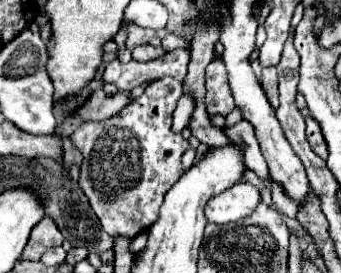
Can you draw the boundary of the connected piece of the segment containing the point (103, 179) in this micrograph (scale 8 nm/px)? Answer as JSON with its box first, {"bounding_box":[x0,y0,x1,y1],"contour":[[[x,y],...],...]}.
{"bounding_box":[69,80,189,238],"contour":[[[155,80],[139,98],[115,114],[115,118],[83,122],[69,136],[83,154],[79,186],[109,236],[123,234],[135,238],[139,232],[147,230],[159,216],[163,196],[183,174],[181,154],[189,144],[183,136],[171,132],[171,114],[181,94],[179,80]]]}

